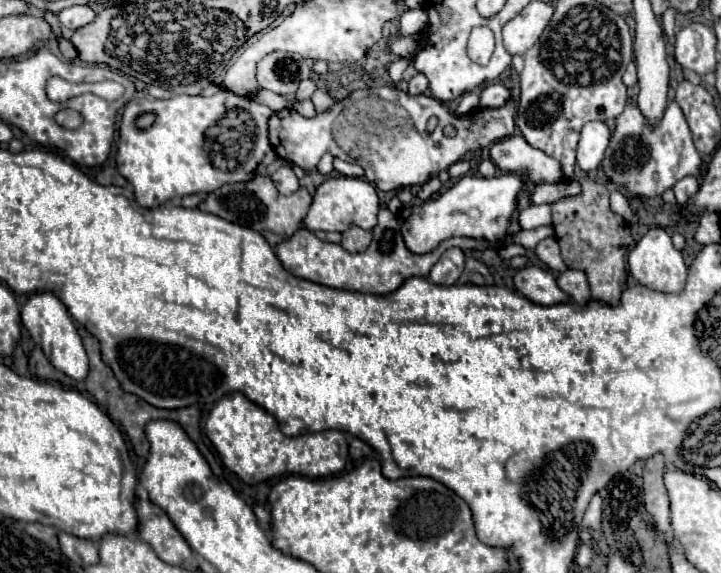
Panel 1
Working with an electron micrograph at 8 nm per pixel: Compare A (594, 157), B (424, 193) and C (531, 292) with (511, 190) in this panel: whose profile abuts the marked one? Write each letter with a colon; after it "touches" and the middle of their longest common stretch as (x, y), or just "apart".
A: apart
B: touches (430, 198)
C: apart

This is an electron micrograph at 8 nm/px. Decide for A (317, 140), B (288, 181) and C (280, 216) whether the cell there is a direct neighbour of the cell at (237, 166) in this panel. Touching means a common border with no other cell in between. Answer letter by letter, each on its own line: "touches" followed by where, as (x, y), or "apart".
A: touches (268, 132)
B: apart
C: touches (230, 182)

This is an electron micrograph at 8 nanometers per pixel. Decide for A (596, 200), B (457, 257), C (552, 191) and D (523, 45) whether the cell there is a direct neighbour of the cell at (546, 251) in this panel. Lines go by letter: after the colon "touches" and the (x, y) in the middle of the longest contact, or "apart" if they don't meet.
A: touches (560, 252)
B: apart
C: apart
D: apart

